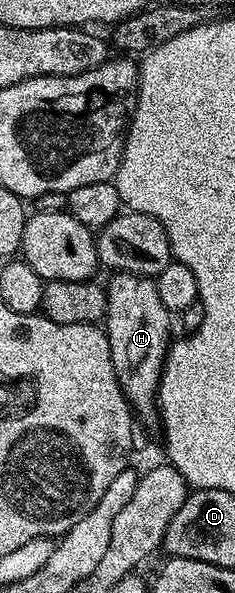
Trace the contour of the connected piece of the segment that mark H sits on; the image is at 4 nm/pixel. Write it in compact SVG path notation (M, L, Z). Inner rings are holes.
M115 272L111 281L106 281L107 289L107 314L105 317L105 331L109 338L113 370L117 374L119 384L132 413L143 424L159 424L159 383L163 367L167 361L167 349L173 343L171 336L171 320L173 314L161 302L161 294L157 294L157 286L150 276L134 276L131 272Z

